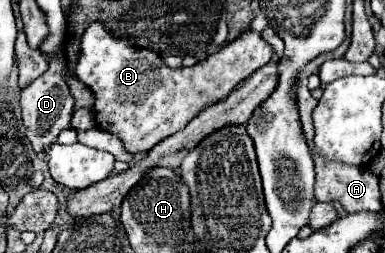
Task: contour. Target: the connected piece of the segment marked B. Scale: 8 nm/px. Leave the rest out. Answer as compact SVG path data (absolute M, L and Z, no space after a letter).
M93 22L81 38L81 52L73 74L95 96L93 118L97 126L119 136L125 150L137 154L151 150L167 136L185 128L207 104L227 98L243 78L249 78L259 66L271 62L273 56L273 46L267 44L259 32L247 30L191 68L169 68L153 50L143 50L119 40L103 24Z

